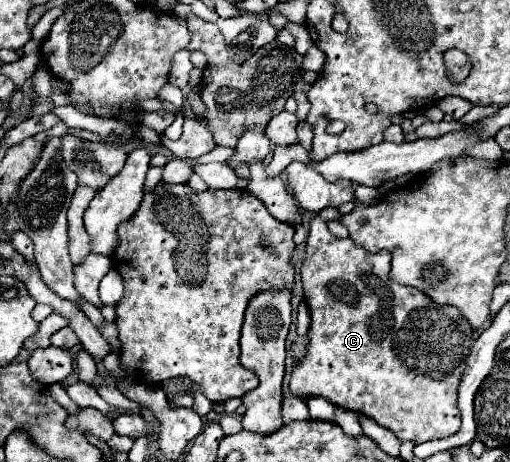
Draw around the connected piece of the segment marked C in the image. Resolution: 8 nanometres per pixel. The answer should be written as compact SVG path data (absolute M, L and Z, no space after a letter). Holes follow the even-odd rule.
M315 216L311 220L311 228L309 228L309 236L307 236L307 256L303 260L303 266L301 266L301 282L303 282L303 290L305 290L305 300L307 300L307 306L309 306L309 314L311 314L311 328L309 328L309 344L307 344L307 354L305 358L301 360L299 366L295 366L293 374L291 374L291 392L299 398L305 398L305 396L321 396L321 398L327 398L329 402L333 402L335 406L341 406L341 408L347 408L347 410L353 410L353 412L359 412L359 414L365 414L369 418L373 418L375 422L379 422L381 426L389 428L401 442L415 442L415 444L421 444L421 442L427 442L427 440L435 440L435 438L445 438L445 436L451 436L459 430L461 426L461 416L459 416L459 410L457 410L457 386L463 378L463 370L465 370L465 360L471 352L471 346L473 346L473 328L469 326L469 322L459 314L457 308L453 306L439 306L435 304L431 298L427 298L423 292L415 290L415 288L409 288L409 286L401 286L401 284L395 284L391 278L389 278L389 270L391 270L391 252L383 250L383 252L377 252L377 254L369 254L367 250L363 250L361 246L357 246L355 242L351 242L349 238L345 240L339 240L335 236L329 234L327 230L327 224ZM433 328L439 328L437 332L439 334L433 334L429 336L429 340L435 340L431 346L425 344L421 340L421 330L423 334L427 334L427 330Z

